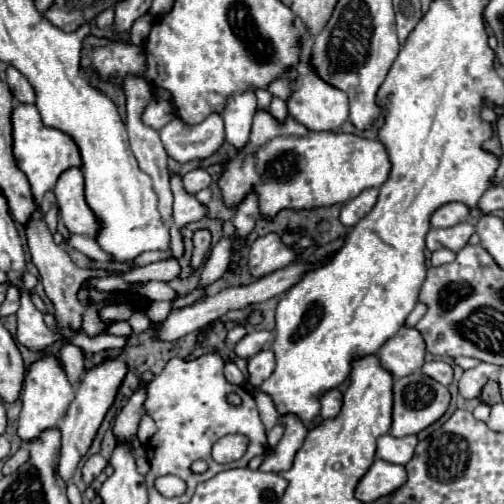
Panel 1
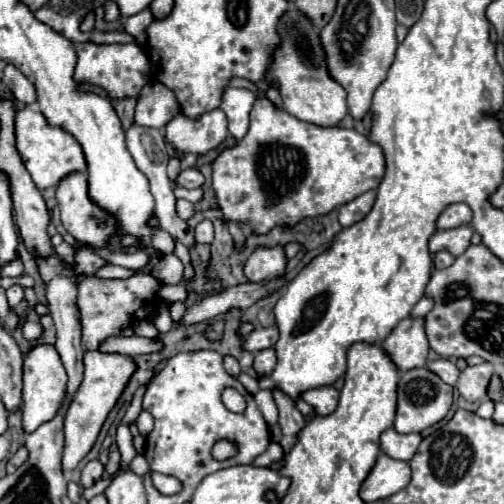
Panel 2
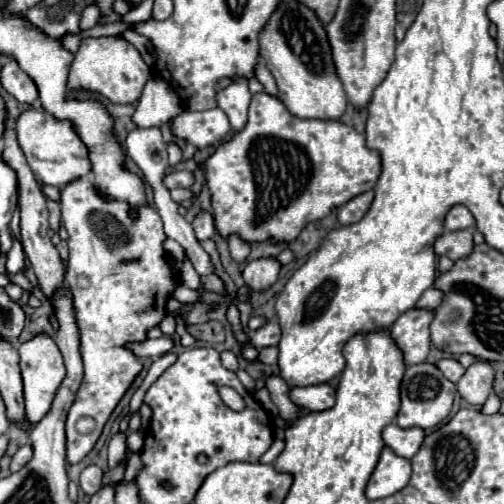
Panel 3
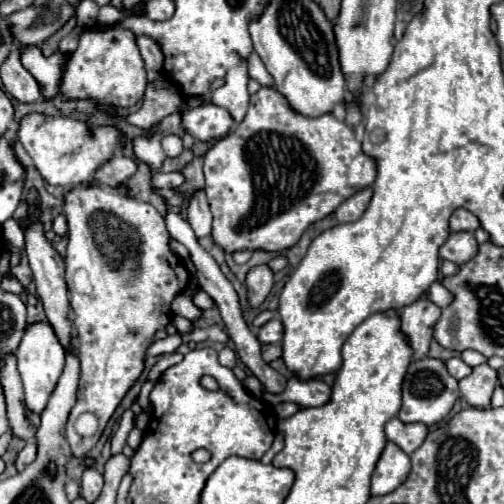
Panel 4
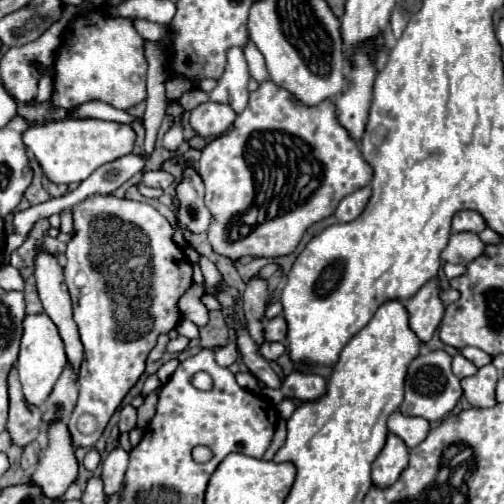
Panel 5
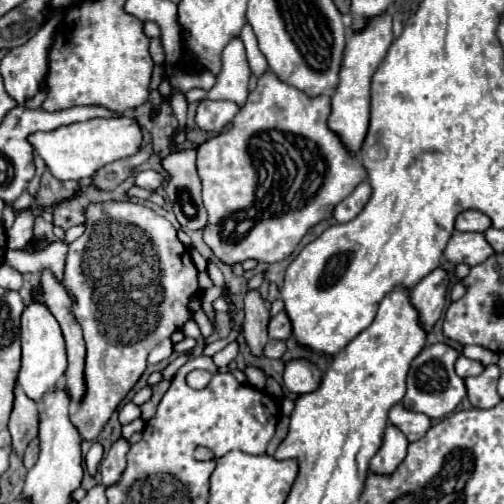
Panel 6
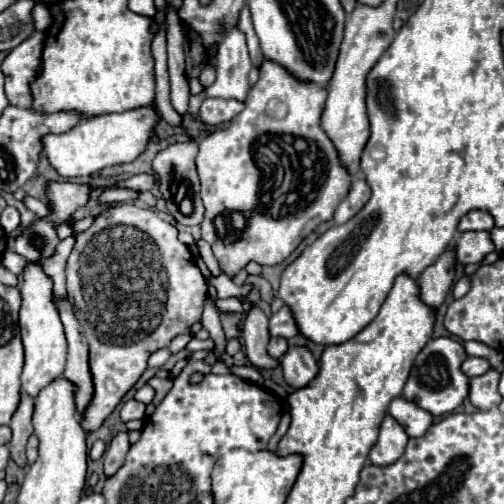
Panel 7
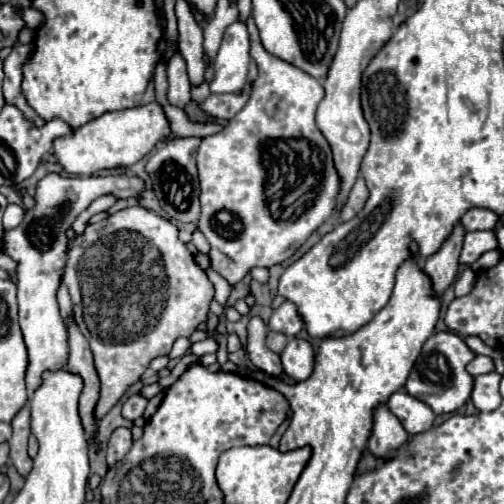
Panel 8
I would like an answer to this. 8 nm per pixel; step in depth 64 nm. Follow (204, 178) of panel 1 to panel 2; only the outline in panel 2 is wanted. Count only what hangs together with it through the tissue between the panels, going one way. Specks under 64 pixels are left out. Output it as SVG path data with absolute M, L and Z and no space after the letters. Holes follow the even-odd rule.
M196 168L182 170L180 176L178 176L178 180L174 182L174 186L184 186L184 188L200 188L202 184L204 184L204 176Z

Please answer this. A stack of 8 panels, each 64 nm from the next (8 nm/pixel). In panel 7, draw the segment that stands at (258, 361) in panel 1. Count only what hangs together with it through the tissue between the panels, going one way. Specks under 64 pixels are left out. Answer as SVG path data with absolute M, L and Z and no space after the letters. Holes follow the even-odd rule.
M270 338L270 344L268 344L268 354L272 358L282 358L282 354L288 350L288 344L284 338Z

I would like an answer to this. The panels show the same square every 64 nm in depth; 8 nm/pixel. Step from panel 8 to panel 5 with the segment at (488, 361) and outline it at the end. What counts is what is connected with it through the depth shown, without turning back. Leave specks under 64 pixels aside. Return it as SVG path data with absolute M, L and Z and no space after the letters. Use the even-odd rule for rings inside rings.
M458 354L458 356L452 358L452 372L454 372L458 378L472 376L472 374L476 374L476 370L478 370L478 368L476 368L472 362L468 362L462 354Z

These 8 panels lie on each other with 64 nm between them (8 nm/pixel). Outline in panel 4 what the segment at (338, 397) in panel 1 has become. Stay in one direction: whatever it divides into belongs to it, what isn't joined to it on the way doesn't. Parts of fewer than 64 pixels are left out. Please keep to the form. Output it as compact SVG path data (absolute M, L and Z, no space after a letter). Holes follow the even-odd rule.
M290 378L286 390L276 396L276 402L294 402L300 408L316 408L316 406L324 406L330 400L330 386L326 386L322 380L314 378L308 382L302 382L298 378Z

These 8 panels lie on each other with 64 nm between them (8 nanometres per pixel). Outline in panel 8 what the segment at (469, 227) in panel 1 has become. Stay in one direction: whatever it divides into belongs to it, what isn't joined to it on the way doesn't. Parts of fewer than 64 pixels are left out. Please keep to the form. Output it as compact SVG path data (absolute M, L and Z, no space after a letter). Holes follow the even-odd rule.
M492 230L490 232L466 232L460 262L462 264L472 264L484 252L494 250L494 248L498 248L498 240L496 240L496 234Z

